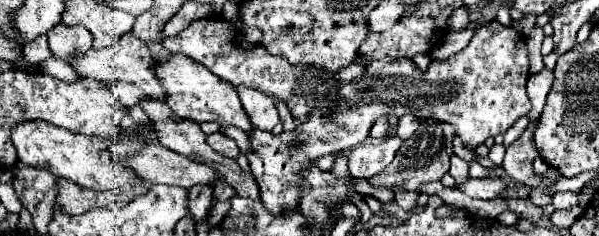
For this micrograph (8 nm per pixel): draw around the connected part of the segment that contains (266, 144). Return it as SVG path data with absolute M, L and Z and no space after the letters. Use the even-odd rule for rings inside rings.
M497 21L477 27L473 39L463 51L445 61L433 59L427 71L411 67L411 59L403 57L371 61L359 79L345 83L337 95L337 115L341 115L345 127L329 127L329 119L313 115L309 123L297 125L291 133L273 135L257 129L251 133L250 152L246 156L259 185L261 201L273 215L293 209L299 203L299 185L303 183L297 175L299 169L311 167L317 157L337 151L347 153L361 145L369 137L369 129L377 117L403 117L413 113L419 119L431 117L453 123L465 147L475 149L487 137L505 133L531 109L525 89L529 79L529 51L525 37L513 27L503 27Z

